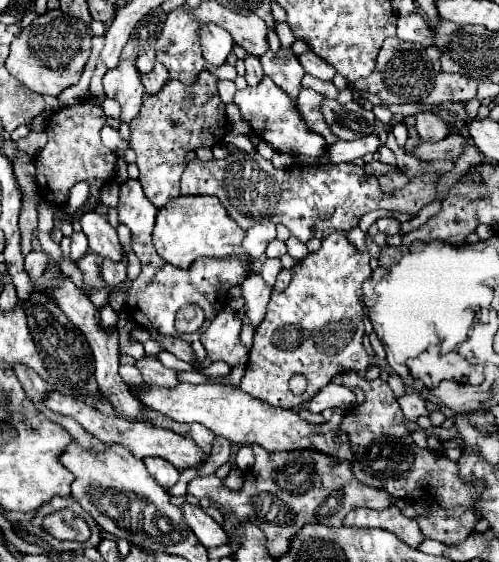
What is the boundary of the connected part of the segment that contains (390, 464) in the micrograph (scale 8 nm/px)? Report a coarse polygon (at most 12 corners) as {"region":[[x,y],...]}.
{"region":[[345,372],[365,402],[341,422],[355,478],[399,498],[433,496],[423,534],[463,542],[483,484],[413,442],[385,380]]}

